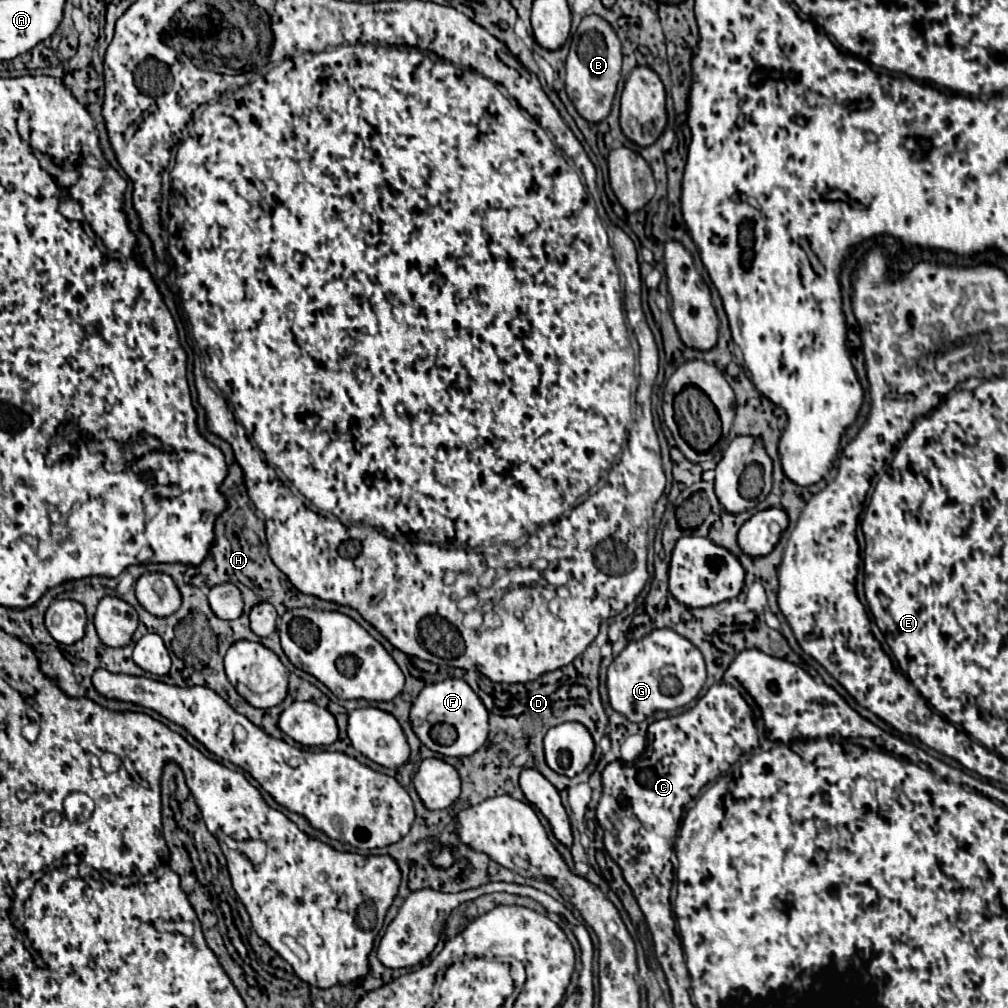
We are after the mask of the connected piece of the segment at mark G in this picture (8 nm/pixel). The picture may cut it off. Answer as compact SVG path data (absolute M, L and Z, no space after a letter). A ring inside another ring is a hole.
M654 628L640 640L628 642L628 646L608 666L608 696L616 712L624 714L632 722L642 722L656 710L676 710L686 706L698 696L706 680L706 666L702 652L684 636L672 628ZM668 678L676 678L678 684L668 684Z

